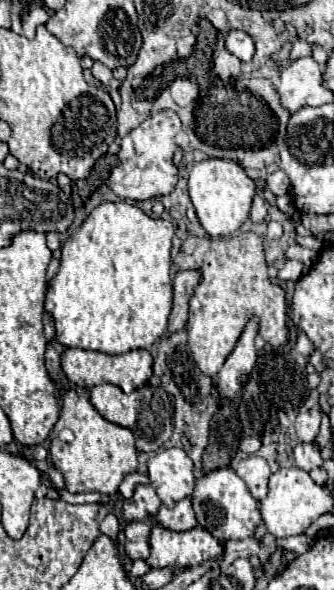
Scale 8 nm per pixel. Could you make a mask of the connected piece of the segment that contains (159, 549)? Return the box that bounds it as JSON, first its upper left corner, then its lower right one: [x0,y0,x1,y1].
[146,516,224,574]

